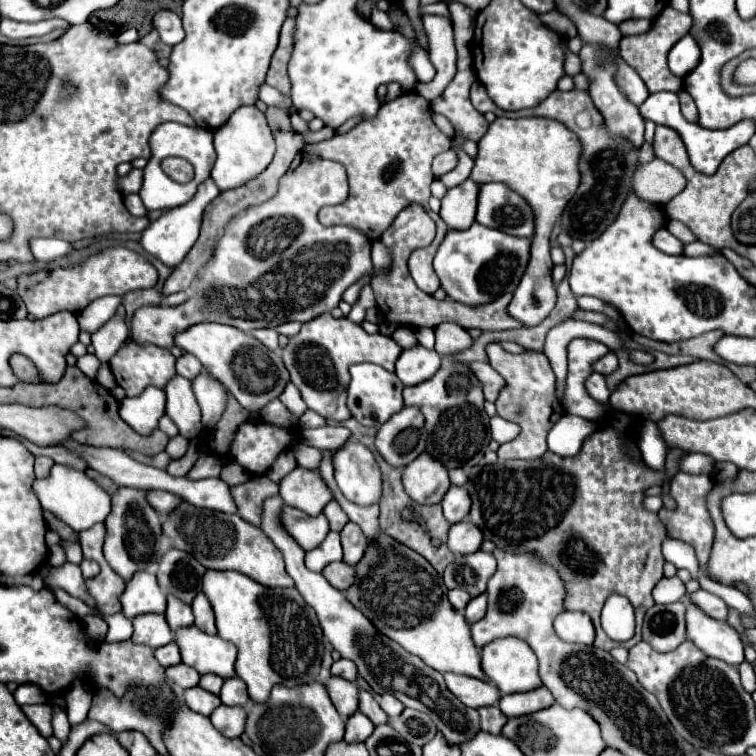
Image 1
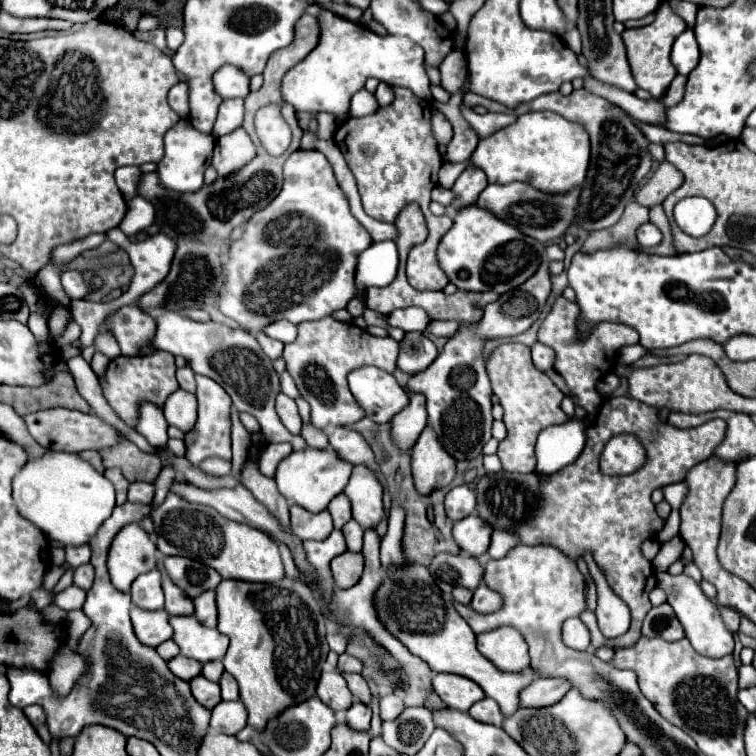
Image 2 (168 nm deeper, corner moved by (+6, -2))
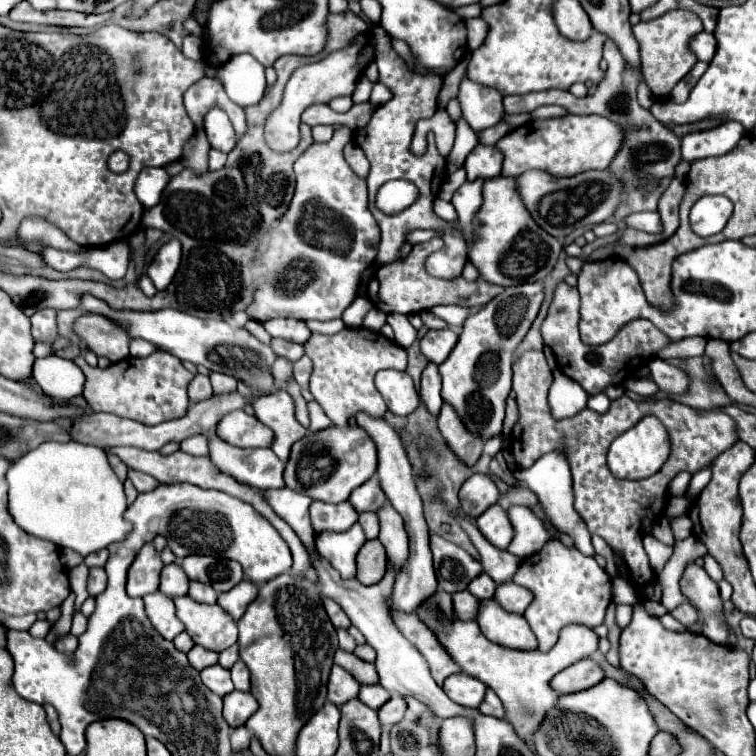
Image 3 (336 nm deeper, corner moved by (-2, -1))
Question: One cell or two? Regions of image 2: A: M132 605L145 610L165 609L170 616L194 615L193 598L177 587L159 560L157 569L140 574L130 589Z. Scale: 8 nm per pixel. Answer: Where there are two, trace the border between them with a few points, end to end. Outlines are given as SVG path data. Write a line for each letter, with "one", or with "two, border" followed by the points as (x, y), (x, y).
A: two, border (157, 568), (161, 574), (164, 608)

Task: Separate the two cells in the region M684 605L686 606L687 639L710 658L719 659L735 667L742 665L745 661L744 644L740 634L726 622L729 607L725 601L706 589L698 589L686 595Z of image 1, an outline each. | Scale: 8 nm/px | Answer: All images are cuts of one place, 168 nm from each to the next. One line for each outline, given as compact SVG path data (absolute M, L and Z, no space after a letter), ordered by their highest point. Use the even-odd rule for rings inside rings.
M698 589L691 594L688 593L685 598L714 620L726 621L728 618L729 607L725 601L706 589Z
M688 599L686 606L686 635L706 656L738 667L745 661L744 644L740 634L726 621L714 620L696 608Z

